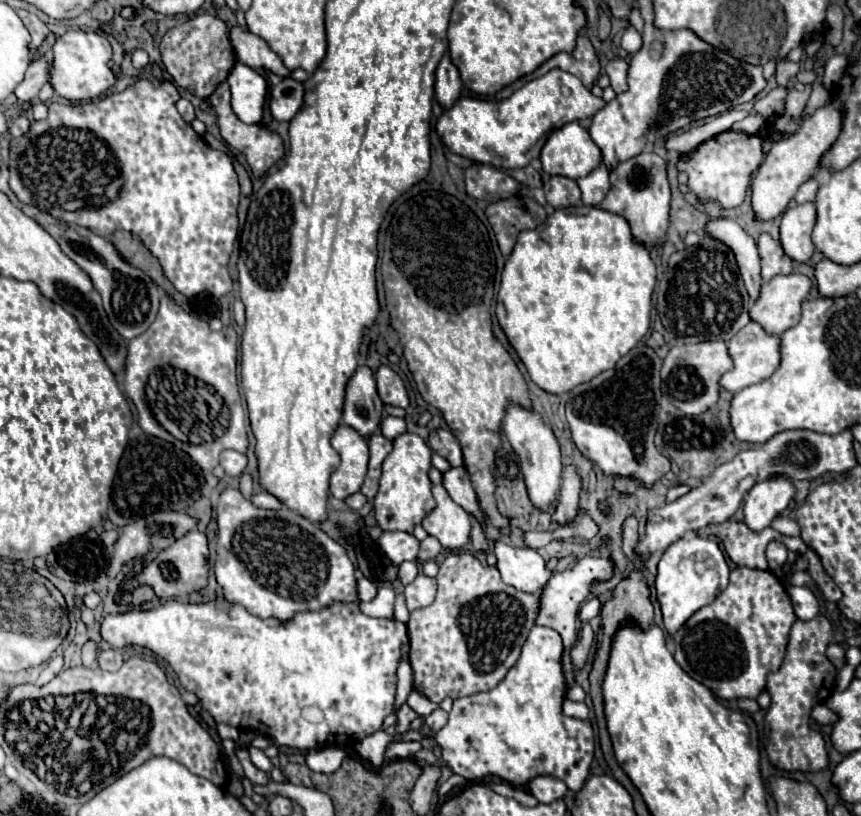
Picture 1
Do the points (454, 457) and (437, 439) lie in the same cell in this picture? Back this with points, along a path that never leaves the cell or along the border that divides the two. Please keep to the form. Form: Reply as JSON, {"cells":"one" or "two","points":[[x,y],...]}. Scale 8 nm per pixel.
{"cells":"one","points":[[455,449],[440,446]]}

